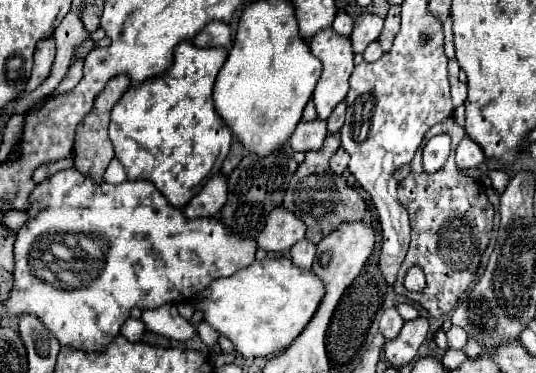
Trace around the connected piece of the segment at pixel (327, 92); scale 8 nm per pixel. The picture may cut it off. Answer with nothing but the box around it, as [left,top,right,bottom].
[310,28,354,120]

